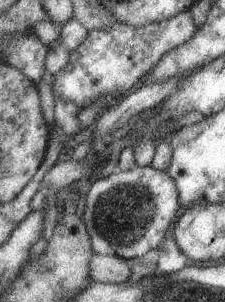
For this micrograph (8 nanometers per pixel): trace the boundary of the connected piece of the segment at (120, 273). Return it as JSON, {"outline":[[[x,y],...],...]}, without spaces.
{"outline":[[[96,253],[91,263],[91,275],[98,283],[127,283],[133,276],[133,263],[119,255]]]}

